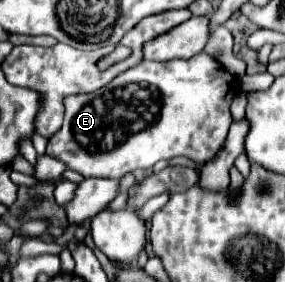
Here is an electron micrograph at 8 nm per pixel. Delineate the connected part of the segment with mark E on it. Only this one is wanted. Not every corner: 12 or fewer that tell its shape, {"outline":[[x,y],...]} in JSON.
{"outline":[[142,61],[64,99],[46,155],[96,179],[210,161],[238,79]]}

